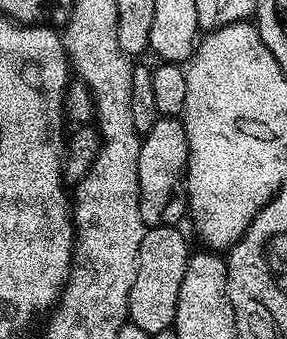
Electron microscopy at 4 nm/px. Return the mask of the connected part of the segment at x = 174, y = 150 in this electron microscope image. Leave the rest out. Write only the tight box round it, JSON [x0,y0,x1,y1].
[137,116,187,227]

